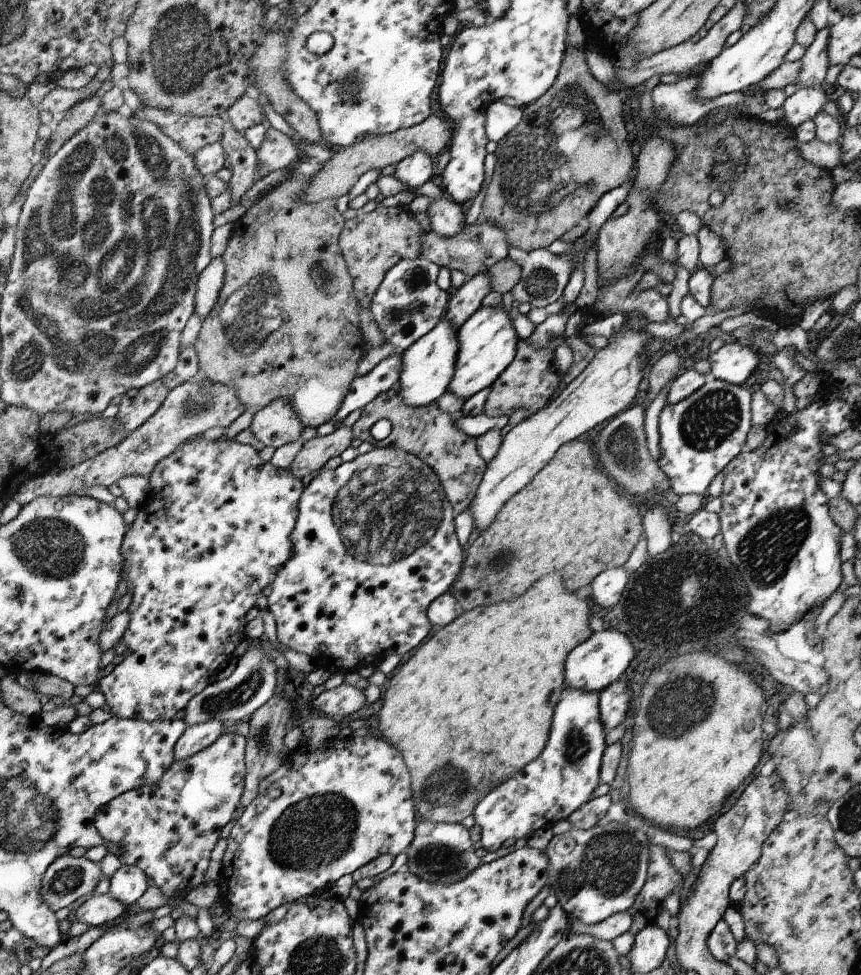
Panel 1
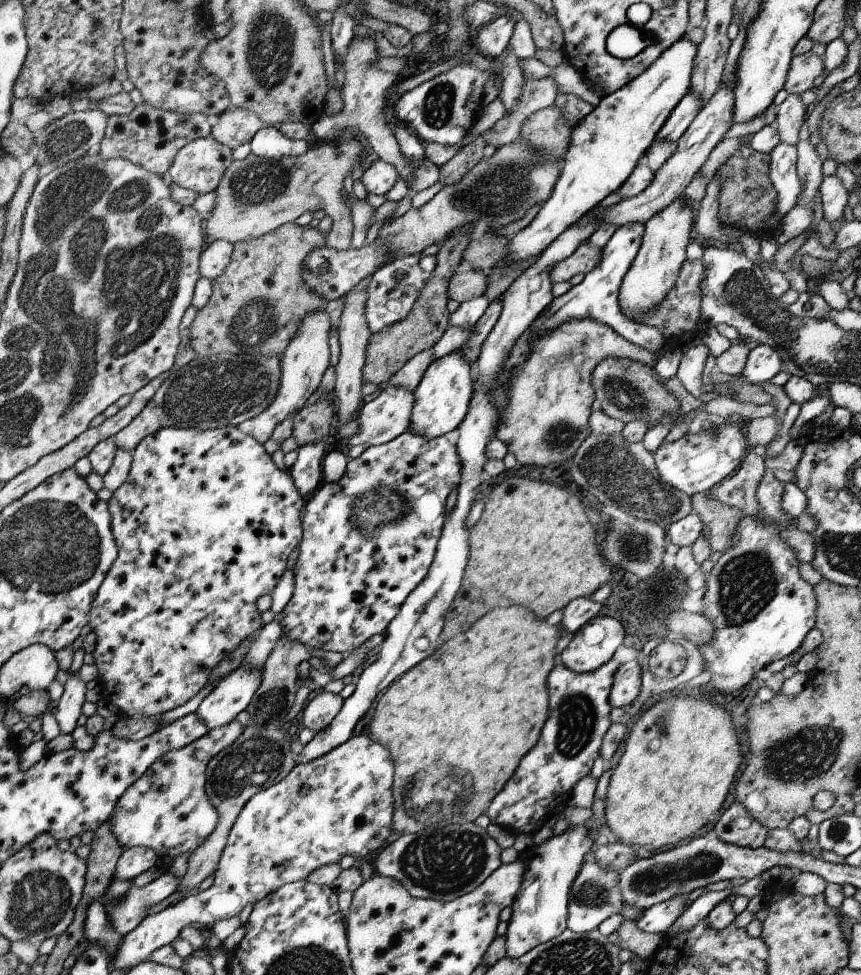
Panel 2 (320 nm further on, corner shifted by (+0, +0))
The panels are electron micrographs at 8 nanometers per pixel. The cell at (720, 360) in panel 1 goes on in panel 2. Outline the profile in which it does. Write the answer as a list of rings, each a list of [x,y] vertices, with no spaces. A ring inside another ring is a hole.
[[[760,344],[749,352],[746,366],[740,376],[746,378],[750,384],[756,385],[779,374],[781,364],[781,356],[776,349],[768,344]]]

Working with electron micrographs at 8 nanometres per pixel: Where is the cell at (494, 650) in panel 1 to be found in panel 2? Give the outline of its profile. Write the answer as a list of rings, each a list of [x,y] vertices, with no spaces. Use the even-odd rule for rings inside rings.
[[[524,606],[496,608],[479,619],[469,631],[441,643],[441,646],[432,655],[392,682],[388,686],[388,690],[378,698],[374,718],[370,722],[369,737],[388,748],[393,760],[398,760],[398,788],[394,788],[393,793],[393,804],[398,804],[398,816],[394,816],[395,832],[400,832],[400,834],[416,833],[427,827],[474,823],[480,815],[484,815],[488,811],[492,798],[506,786],[510,776],[516,772],[520,760],[540,742],[541,732],[550,716],[548,680],[553,672],[554,646],[560,636],[558,627],[558,625],[546,624],[544,619],[538,618],[536,620],[536,614],[528,612],[528,608],[524,610]]]

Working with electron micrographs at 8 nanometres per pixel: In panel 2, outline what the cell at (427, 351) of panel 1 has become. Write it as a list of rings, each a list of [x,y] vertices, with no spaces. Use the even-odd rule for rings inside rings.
[[[388,386],[361,408],[361,411],[354,419],[358,420],[358,432],[349,438],[349,447],[355,445],[368,444],[368,447],[385,444],[394,440],[404,432],[409,430],[412,423],[414,407],[417,404],[417,396],[415,392],[410,392],[408,388],[396,388],[396,386]]]

